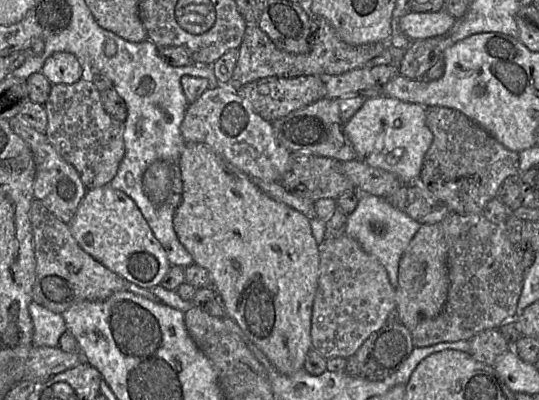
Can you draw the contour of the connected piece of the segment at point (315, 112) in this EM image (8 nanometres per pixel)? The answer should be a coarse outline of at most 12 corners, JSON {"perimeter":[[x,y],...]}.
{"perimeter":[[337,99],[273,121],[291,153],[356,159]]}

